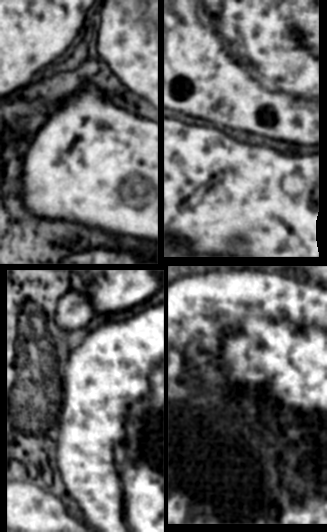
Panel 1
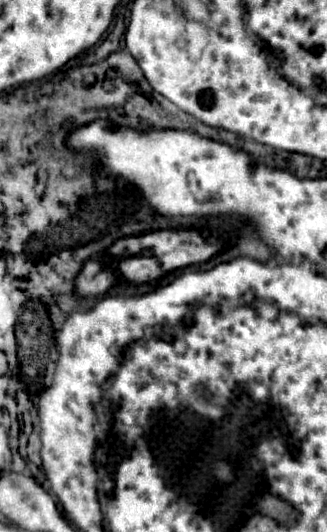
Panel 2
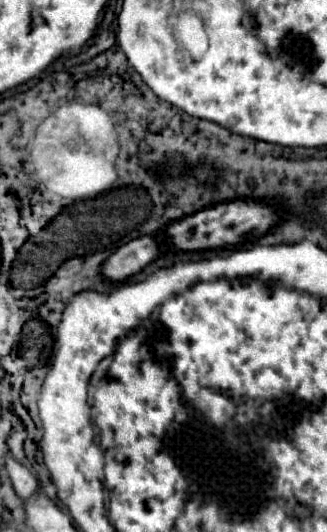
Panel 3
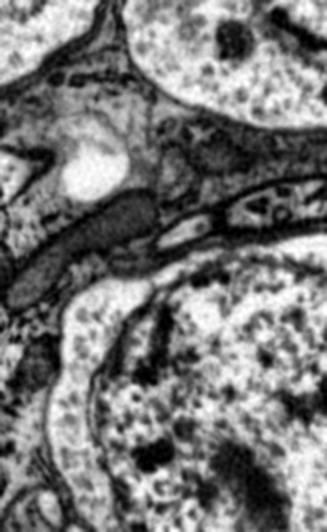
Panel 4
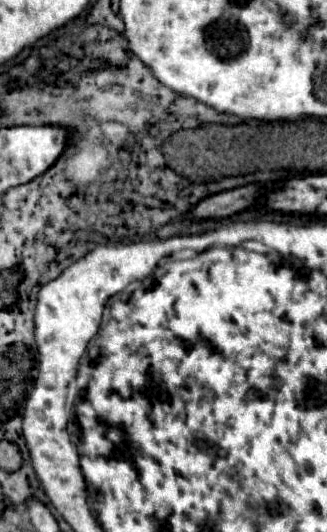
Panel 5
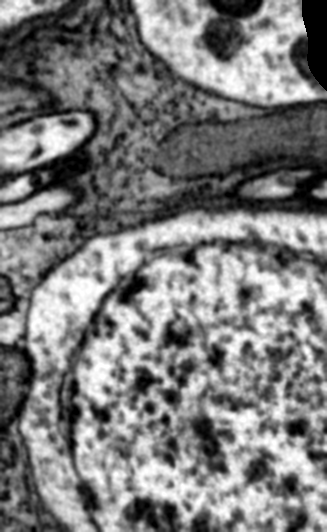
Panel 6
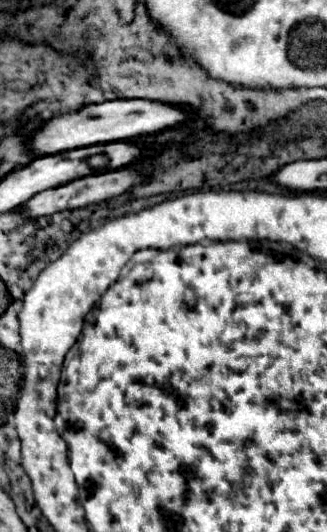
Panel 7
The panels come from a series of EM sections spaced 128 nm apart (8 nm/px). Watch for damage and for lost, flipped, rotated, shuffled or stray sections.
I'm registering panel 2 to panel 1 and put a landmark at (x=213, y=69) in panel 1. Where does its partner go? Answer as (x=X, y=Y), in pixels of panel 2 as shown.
(x=245, y=81)

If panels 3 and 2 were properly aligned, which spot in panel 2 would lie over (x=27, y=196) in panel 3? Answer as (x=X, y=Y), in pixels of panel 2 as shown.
(x=26, y=187)

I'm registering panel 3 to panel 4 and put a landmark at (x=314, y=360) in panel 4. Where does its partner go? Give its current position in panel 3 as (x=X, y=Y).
(x=300, y=362)

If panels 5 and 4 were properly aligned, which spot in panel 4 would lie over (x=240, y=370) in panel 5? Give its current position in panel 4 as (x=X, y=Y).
(x=255, y=370)

